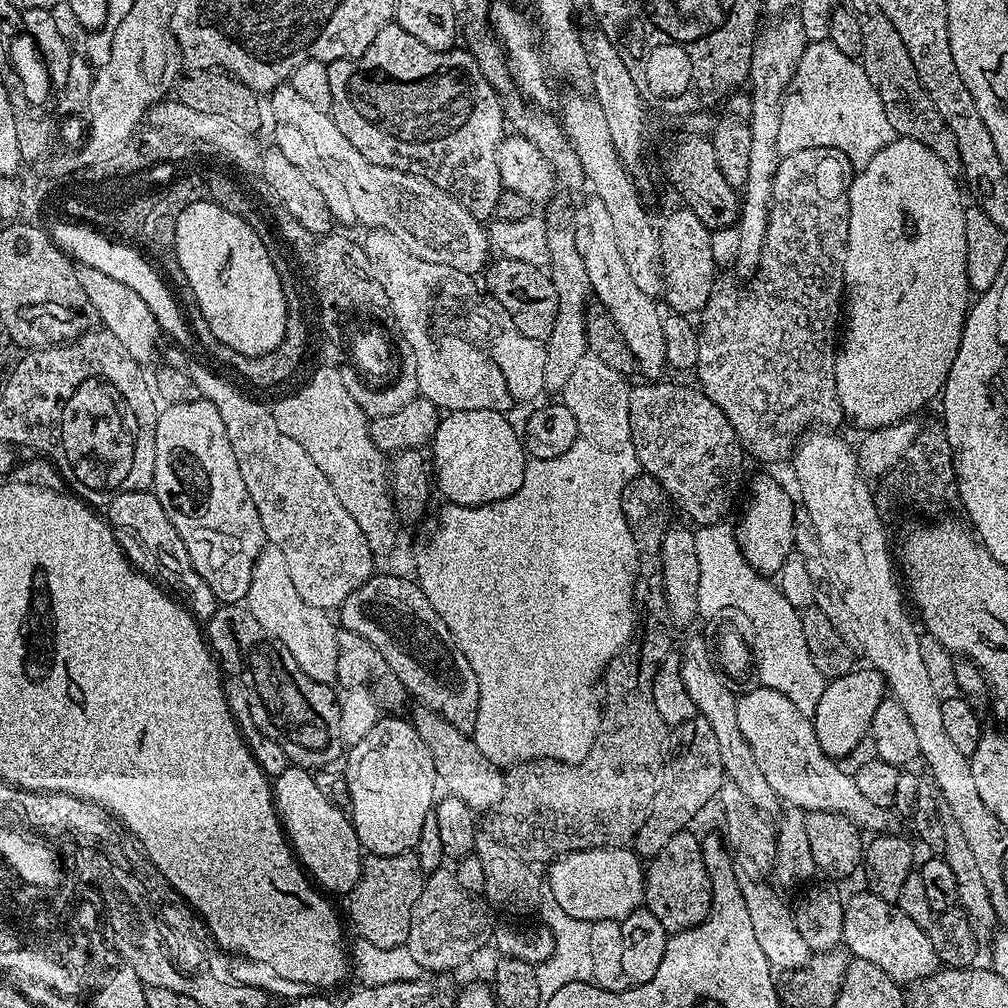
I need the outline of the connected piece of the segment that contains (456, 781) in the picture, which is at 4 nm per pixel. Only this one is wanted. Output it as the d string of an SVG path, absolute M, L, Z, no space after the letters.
M416 706L412 716L410 715L410 722L415 726L422 742L426 742L434 758L439 783L448 787L445 788L447 795L462 798L462 802L466 802L466 806L470 806L477 814L495 809L504 790L505 773L500 770L501 765L486 758L486 754L482 754L469 733L458 730L458 726L454 726L434 709Z

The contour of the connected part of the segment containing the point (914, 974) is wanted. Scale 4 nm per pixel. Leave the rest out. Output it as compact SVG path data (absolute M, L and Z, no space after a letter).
M861 890L846 900L844 919L848 922L848 938L843 941L843 947L857 960L874 962L878 970L882 970L895 984L911 986L917 980L924 980L941 967L941 961L936 956L934 946L928 932L920 936L922 932L916 932L916 924L902 912L902 910L890 900L878 898L872 892Z

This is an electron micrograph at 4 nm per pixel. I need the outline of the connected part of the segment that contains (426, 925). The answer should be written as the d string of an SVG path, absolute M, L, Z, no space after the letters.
M441 870L433 872L425 879L424 889L418 898L418 902L414 906L414 914L410 918L410 934L408 935L408 943L406 947L410 950L410 954L414 954L414 958L420 963L421 969L428 968L432 974L448 974L451 968L460 968L484 943L491 941L494 936L494 923L488 917L489 905L485 903L479 895L462 890L462 886L458 886L455 875L451 871Z

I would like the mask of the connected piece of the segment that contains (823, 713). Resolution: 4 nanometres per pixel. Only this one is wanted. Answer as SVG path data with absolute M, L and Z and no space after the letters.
M871 666L853 669L831 679L823 690L812 717L812 725L821 750L835 760L848 755L871 729L874 714L886 696L884 676Z

